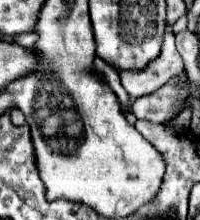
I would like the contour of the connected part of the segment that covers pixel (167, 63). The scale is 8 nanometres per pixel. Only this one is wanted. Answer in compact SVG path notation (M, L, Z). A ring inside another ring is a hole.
M167 31L165 39L163 39L161 55L155 61L151 61L145 71L121 73L121 83L131 97L138 98L155 93L179 71L183 71L183 61L175 49L175 35L171 31Z

